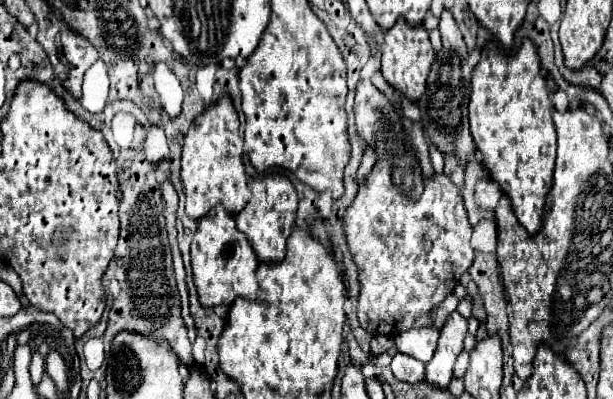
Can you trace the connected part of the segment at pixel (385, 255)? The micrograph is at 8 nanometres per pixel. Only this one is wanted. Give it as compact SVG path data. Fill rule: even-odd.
M393 155L379 159L367 173L365 183L359 185L353 203L343 215L343 231L359 271L357 317L361 327L373 335L397 335L413 327L431 325L431 313L453 293L459 277L475 259L475 251L469 245L473 229L467 221L461 189L445 173L433 173L429 179L423 179L423 193L417 199L407 197L405 189L393 183Z

